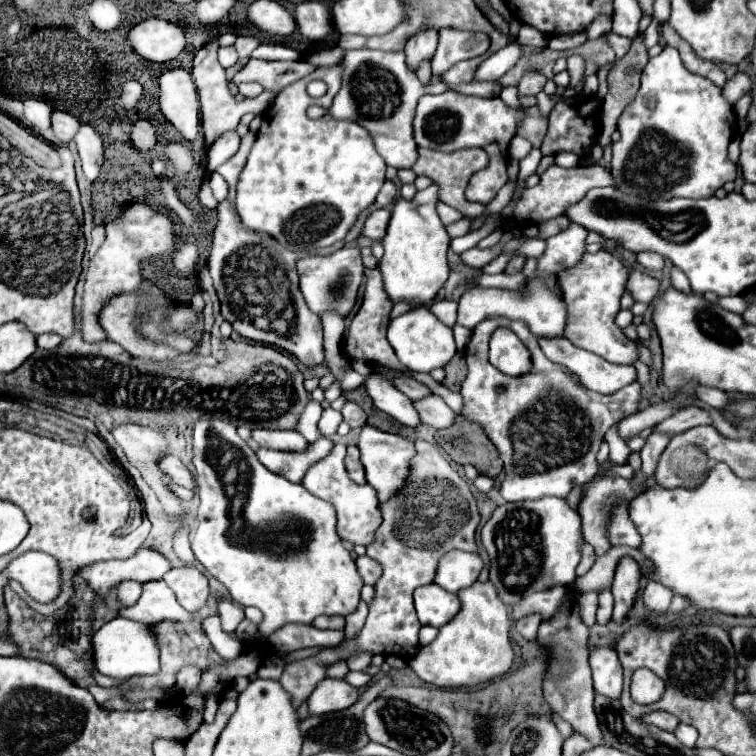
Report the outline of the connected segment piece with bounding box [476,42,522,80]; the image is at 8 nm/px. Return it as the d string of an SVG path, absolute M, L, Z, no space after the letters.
M518 42L508 44L506 48L498 50L496 54L488 56L480 68L476 70L476 80L498 80L502 74L506 74L516 62L522 58L522 48Z

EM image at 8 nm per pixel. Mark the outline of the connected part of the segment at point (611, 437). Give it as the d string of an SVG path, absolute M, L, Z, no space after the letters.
M616 426L610 428L608 434L606 434L606 442L610 444L608 462L610 462L610 464L624 464L626 458L628 458L628 454L630 454L630 448L628 448L626 442L624 442L620 436L616 436L616 434L618 434L618 428L616 428Z

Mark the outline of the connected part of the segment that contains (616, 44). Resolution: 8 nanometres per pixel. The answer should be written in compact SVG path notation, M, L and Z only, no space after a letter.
M614 32L608 34L608 42L610 42L610 46L616 50L616 58L622 58L622 56L630 50L630 44L632 44L632 40L622 38L622 36L614 34Z

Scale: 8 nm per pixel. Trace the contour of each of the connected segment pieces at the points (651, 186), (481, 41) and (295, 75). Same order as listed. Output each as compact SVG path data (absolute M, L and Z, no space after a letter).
M664 48L656 58L650 58L642 72L642 86L636 98L624 108L618 118L620 140L612 144L612 178L618 190L626 194L652 194L646 198L676 198L676 196L712 196L726 182L736 178L736 164L728 160L728 144L736 134L734 108L722 98L720 88L708 78L688 72L674 48Z
M440 30L440 42L432 58L432 74L440 76L444 70L454 66L460 60L476 58L486 54L490 48L490 38L486 34L472 34L468 30Z
M250 58L246 66L242 66L236 76L234 84L240 82L260 82L264 88L280 92L284 86L312 74L316 70L314 64L308 60L294 60L294 62L266 62Z

